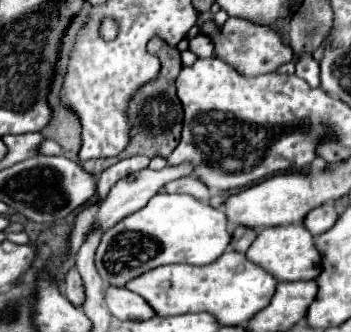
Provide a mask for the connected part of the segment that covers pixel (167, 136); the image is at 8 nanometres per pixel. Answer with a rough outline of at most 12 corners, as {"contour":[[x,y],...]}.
{"contour":[[152,38],[160,76],[130,100],[134,138],[118,160],[168,158],[180,138],[178,48]]}

